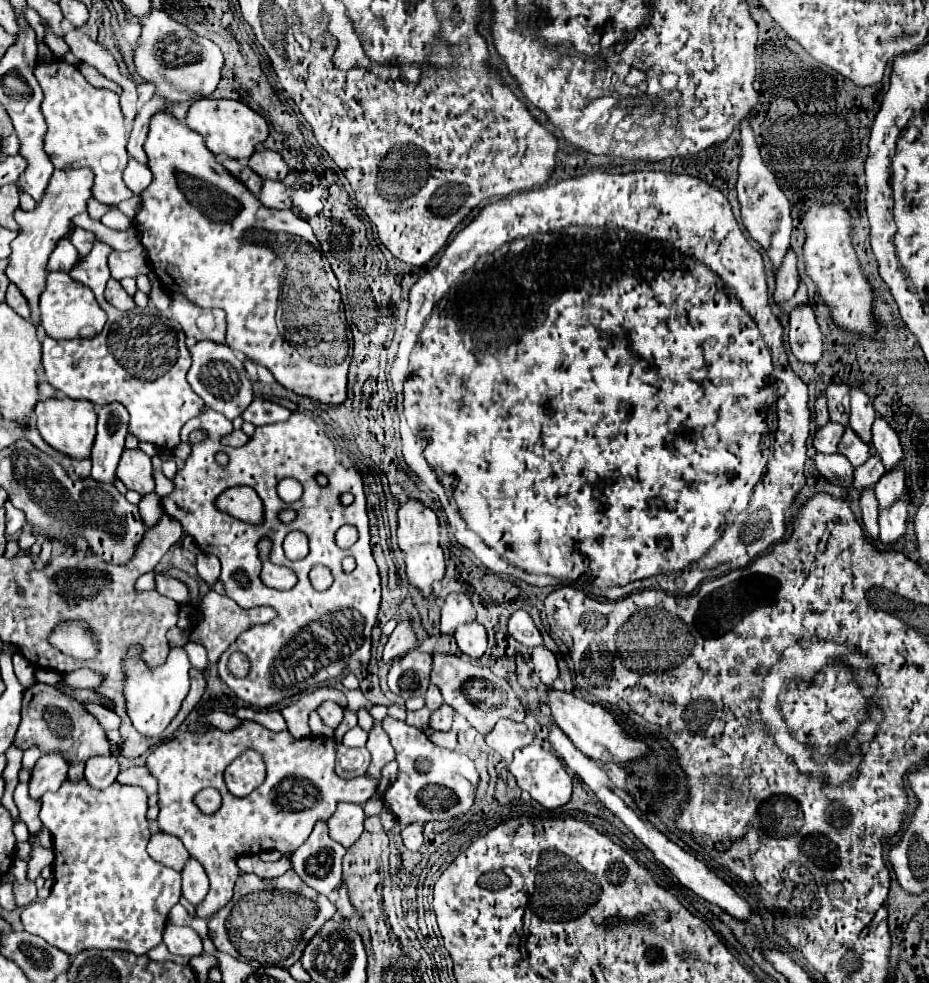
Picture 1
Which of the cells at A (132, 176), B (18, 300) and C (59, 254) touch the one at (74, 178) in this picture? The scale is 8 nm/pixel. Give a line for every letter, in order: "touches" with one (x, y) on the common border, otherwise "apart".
A: apart
B: touches (25, 297)
C: touches (52, 250)

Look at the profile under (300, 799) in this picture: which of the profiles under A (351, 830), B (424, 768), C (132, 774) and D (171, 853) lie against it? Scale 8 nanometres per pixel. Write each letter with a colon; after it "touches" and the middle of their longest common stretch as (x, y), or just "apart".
A: touches (344, 801)
B: touches (389, 739)
C: touches (153, 776)
D: touches (179, 840)

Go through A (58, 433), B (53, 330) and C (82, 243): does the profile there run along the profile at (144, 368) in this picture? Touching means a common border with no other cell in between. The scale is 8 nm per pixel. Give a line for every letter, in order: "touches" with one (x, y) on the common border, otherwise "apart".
A: touches (79, 399)
B: touches (99, 306)
C: touches (90, 249)

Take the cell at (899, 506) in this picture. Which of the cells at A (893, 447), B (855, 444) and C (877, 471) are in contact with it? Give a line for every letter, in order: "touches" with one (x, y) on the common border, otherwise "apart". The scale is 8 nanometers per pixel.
A: apart
B: apart
C: apart

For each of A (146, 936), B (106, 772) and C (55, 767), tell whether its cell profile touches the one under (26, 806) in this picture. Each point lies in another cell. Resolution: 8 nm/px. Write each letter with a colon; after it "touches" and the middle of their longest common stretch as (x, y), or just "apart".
A: touches (38, 813)
B: apart
C: touches (29, 794)

